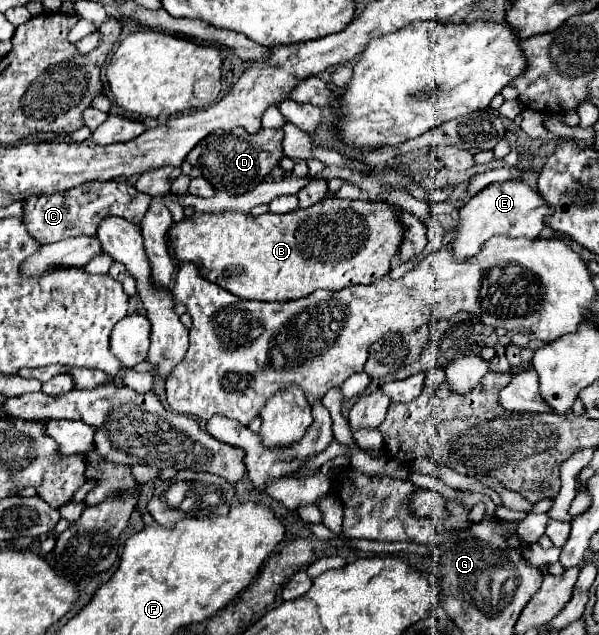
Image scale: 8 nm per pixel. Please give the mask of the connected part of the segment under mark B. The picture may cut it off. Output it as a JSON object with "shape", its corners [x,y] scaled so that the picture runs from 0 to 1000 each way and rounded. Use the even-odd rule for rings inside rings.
{"shape":[[[543,312],[509,331],[496,328],[482,337],[436,337],[419,340],[412,334],[376,337],[322,337],[302,350],[289,350],[279,369],[289,387],[289,406],[295,416],[319,413],[329,419],[336,438],[372,450],[372,457],[406,469],[432,476],[479,476],[506,469],[526,457],[573,457],[596,447],[623,447],[629,438],[649,431],[649,413],[663,403],[673,356],[663,331],[646,318],[616,315],[569,315]]]}

